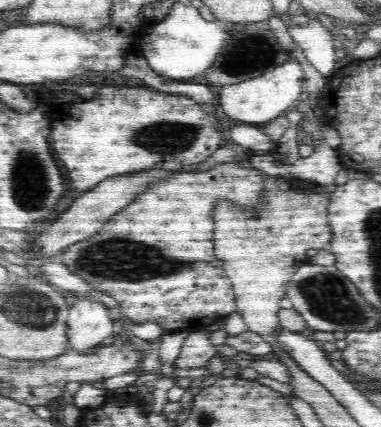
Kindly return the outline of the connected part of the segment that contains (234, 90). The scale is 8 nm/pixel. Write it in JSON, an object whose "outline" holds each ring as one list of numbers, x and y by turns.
{"outline":[[291,58,280,66,274,67,258,78,250,78,238,84,215,89,216,99,223,116,238,120,240,123,254,125,268,122,286,114,304,94,304,72,296,58]]}

